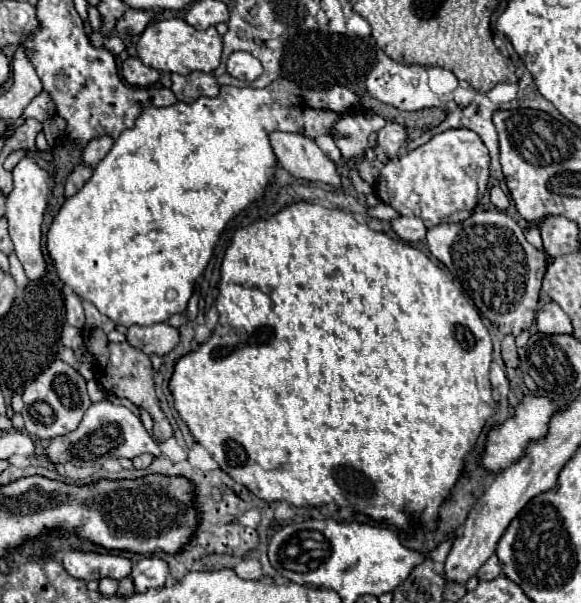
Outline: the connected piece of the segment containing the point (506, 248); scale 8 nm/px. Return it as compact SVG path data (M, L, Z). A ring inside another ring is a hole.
M498 210L474 212L470 218L458 224L440 224L428 230L426 246L434 258L438 258L464 286L464 292L472 298L476 308L502 332L518 336L522 330L528 330L536 318L538 292L542 284L542 276L546 272L544 252L534 248L526 238L522 228L506 214Z

